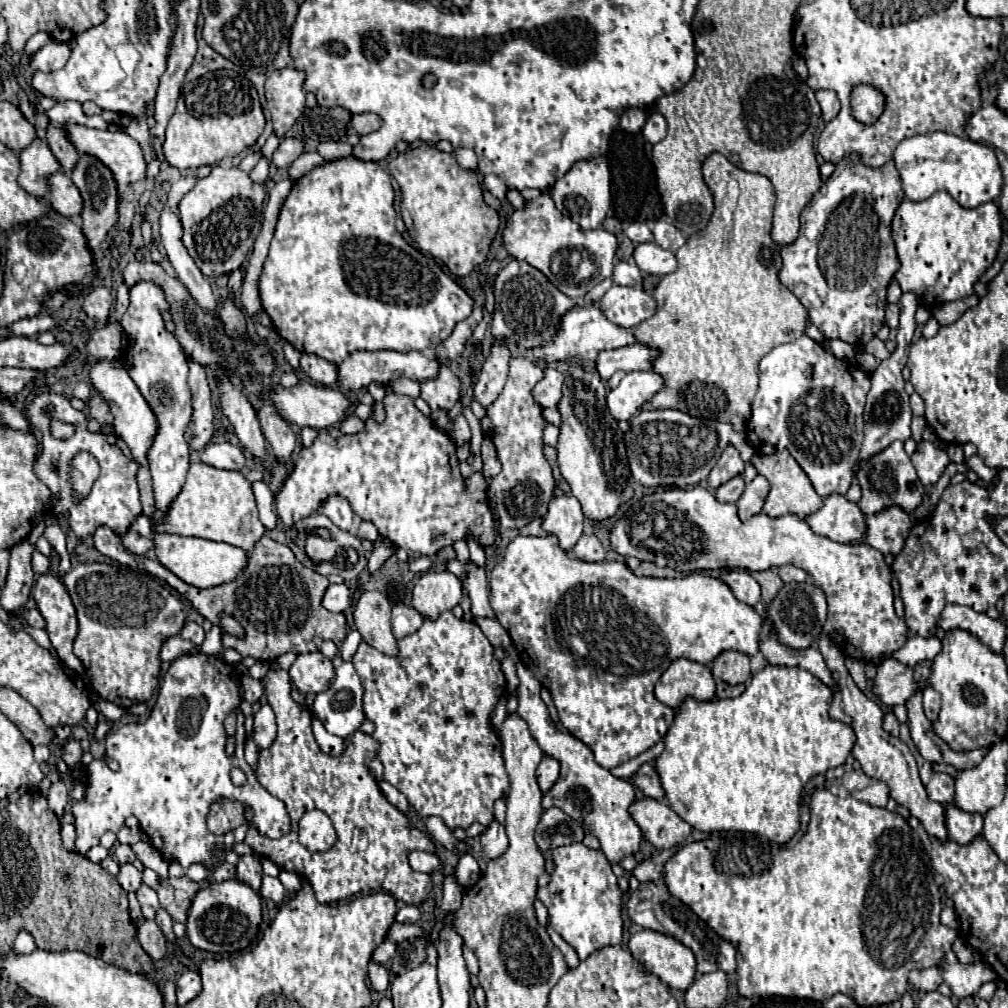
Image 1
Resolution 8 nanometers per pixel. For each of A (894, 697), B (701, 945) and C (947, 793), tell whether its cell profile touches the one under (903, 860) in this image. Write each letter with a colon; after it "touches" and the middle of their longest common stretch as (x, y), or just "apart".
A: apart
B: touches (706, 924)
C: apart

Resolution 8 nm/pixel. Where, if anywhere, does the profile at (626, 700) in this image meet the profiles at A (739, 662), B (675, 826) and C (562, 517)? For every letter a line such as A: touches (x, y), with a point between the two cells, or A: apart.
A: touches (731, 650)
B: apart
C: touches (558, 542)

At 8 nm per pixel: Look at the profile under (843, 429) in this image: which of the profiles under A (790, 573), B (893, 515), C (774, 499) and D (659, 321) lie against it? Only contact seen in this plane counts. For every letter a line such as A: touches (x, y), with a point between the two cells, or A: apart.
A: apart
B: apart
C: touches (798, 464)
D: touches (759, 372)

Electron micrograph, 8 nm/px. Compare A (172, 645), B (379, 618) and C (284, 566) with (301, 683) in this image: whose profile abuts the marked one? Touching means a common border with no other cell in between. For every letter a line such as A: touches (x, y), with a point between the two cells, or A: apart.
A: apart
B: apart
C: touches (307, 652)

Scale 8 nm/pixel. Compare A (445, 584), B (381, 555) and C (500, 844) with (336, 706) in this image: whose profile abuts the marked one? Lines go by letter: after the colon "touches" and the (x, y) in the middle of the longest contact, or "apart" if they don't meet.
A: apart
B: apart
C: apart

